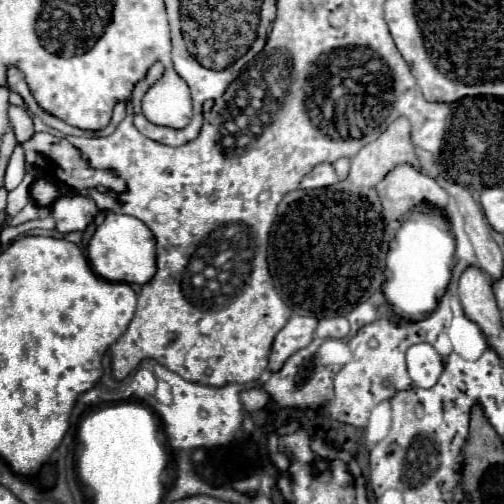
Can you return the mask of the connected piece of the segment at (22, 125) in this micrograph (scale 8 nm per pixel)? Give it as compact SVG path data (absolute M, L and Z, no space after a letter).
M11 106L9 108L9 122L15 130L15 136L17 136L19 144L27 142L33 136L33 120L31 120L31 114L25 108Z

